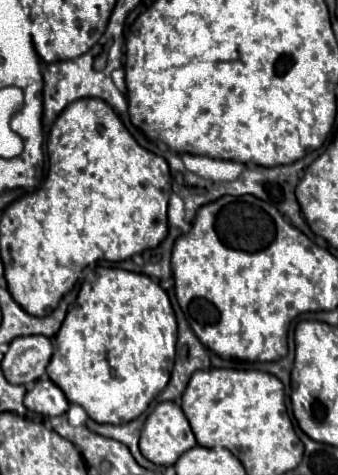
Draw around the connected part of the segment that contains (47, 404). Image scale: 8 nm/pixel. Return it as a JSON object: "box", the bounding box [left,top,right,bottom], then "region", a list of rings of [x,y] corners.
{"box":[25,378,69,416],"region":[[[41,378],[25,394],[25,406],[41,416],[61,416],[67,412],[69,402],[49,378]]]}

